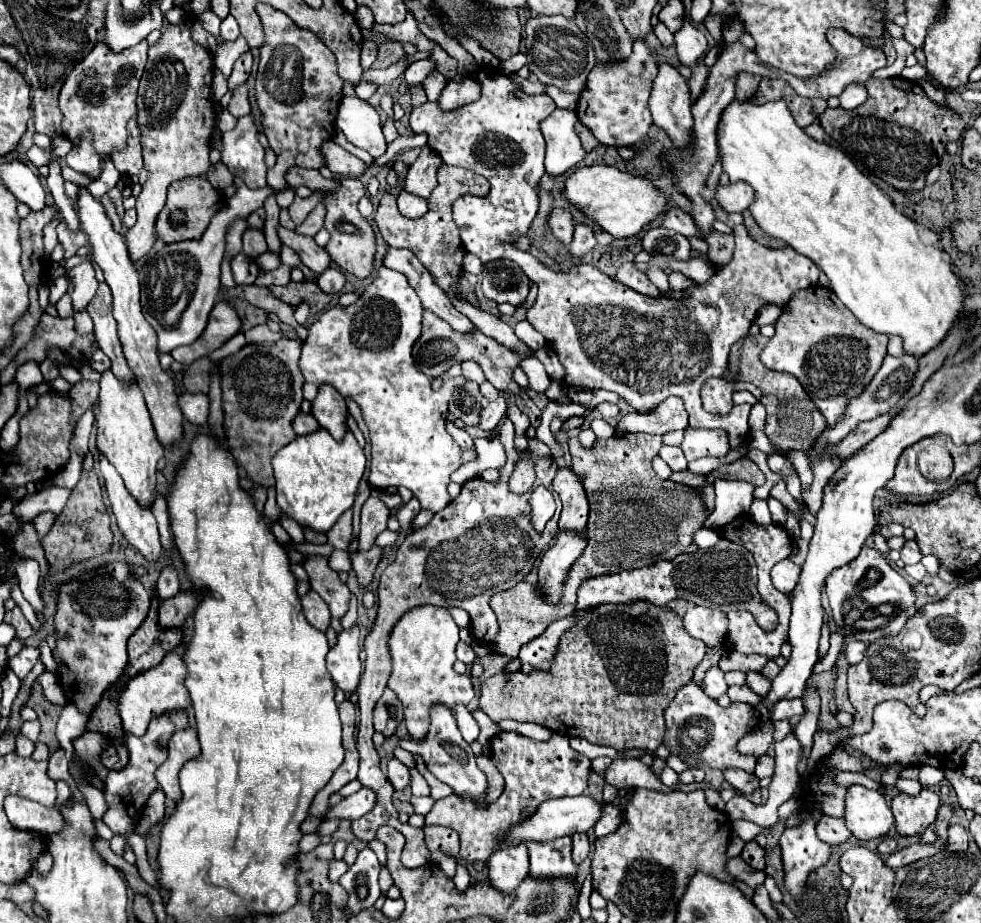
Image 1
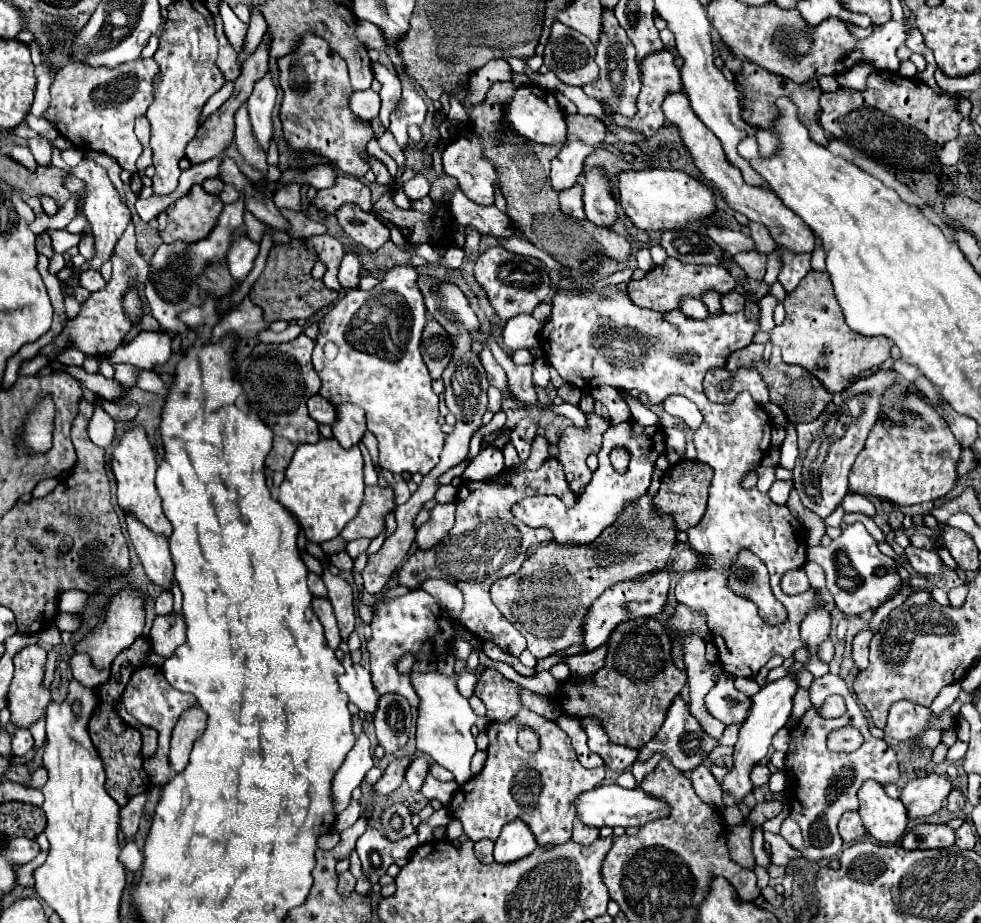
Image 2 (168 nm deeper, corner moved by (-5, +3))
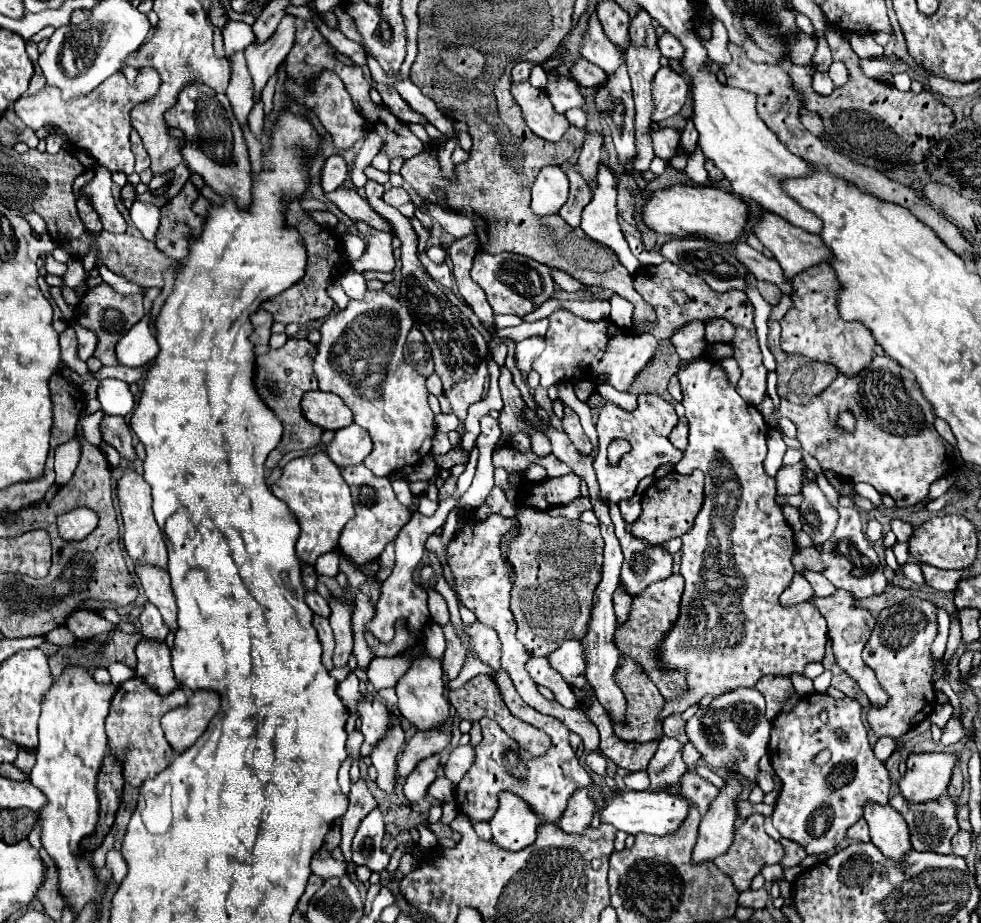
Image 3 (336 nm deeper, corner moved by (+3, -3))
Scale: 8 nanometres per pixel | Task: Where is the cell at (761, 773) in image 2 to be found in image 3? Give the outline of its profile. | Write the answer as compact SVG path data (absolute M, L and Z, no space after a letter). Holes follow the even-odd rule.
M760 772L758 774L758 786L768 794L768 792L772 792L772 790L776 790L776 786L778 786L778 782L776 782L776 778L774 778L774 774L768 774L768 772Z

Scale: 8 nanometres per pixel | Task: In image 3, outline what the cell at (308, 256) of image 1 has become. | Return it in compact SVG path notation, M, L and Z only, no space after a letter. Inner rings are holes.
M200 82L184 86L184 92L178 94L176 104L164 114L168 128L178 128L184 132L186 144L180 148L180 154L186 166L200 174L204 182L218 192L220 196L234 196L236 202L244 208L252 200L252 174L248 160L248 146L242 134L240 122L232 114L232 106L226 94L216 94Z

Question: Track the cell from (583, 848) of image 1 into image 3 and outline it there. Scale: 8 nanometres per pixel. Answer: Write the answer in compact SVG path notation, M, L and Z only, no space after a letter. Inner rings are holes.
M580 788L576 790L576 794L572 794L568 810L564 810L564 814L560 816L558 826L568 834L580 834L592 822L592 810L594 806L588 796L588 788Z

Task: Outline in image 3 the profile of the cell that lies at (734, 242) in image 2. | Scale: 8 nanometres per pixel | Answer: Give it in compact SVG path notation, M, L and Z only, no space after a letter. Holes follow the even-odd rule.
M740 242L734 250L736 258L746 264L746 268L756 276L756 280L768 280L780 288L784 294L792 294L792 280L786 280L784 270L776 260L766 258L762 252L750 248L746 242Z

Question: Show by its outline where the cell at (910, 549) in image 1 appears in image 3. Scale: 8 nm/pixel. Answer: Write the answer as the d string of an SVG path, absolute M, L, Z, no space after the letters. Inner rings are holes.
M922 566L922 572L928 586L936 590L944 590L944 592L956 590L958 582L964 578L964 570L940 570L932 566Z

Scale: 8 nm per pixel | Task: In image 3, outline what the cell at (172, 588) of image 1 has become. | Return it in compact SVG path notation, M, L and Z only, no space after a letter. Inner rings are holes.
M146 602L146 608L140 616L140 630L144 640L160 640L164 642L168 636L168 626L164 624L158 608L150 602Z

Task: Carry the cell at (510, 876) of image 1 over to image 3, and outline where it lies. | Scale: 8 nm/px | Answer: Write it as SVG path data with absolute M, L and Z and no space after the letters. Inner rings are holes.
M500 792L498 810L490 820L490 826L492 826L492 836L494 836L496 844L514 852L514 850L522 850L522 848L530 846L536 840L538 818L536 818L536 814L532 814L532 808L528 806L528 802L524 802L522 798L516 798L512 792Z

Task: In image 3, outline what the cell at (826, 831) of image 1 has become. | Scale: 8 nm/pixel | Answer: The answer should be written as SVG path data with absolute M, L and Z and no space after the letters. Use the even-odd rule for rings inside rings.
M860 818L860 820L848 830L848 838L852 838L852 840L860 840L860 842L870 842L868 824L864 822L864 818Z

